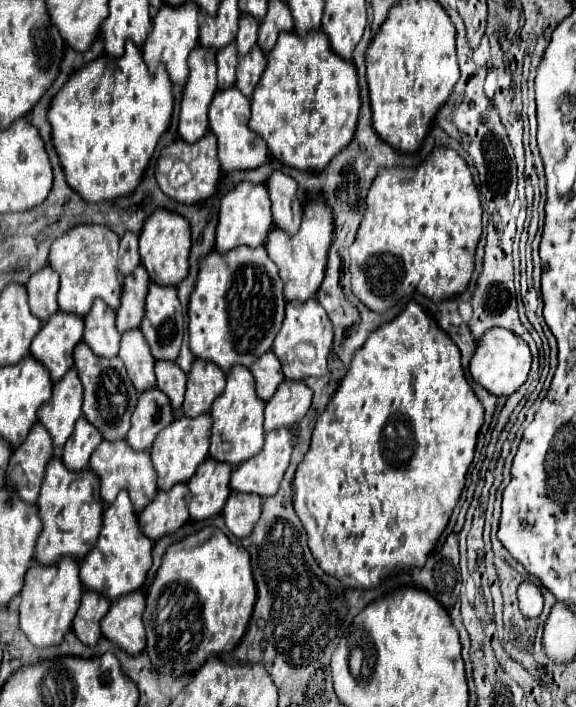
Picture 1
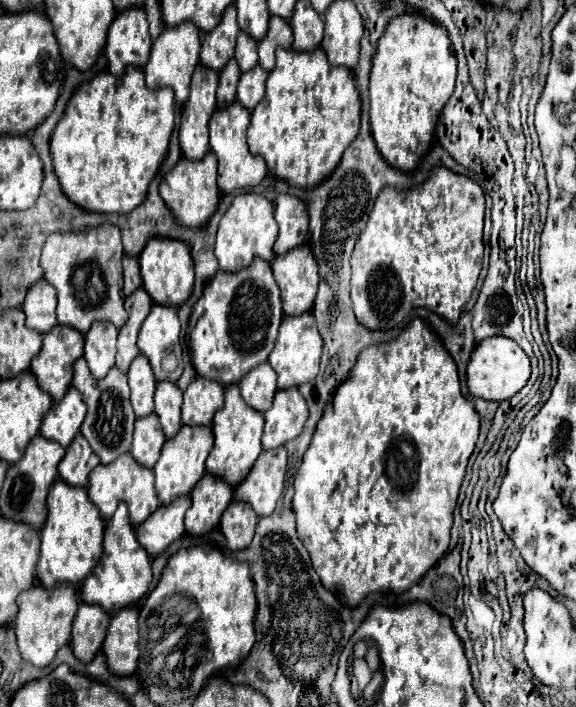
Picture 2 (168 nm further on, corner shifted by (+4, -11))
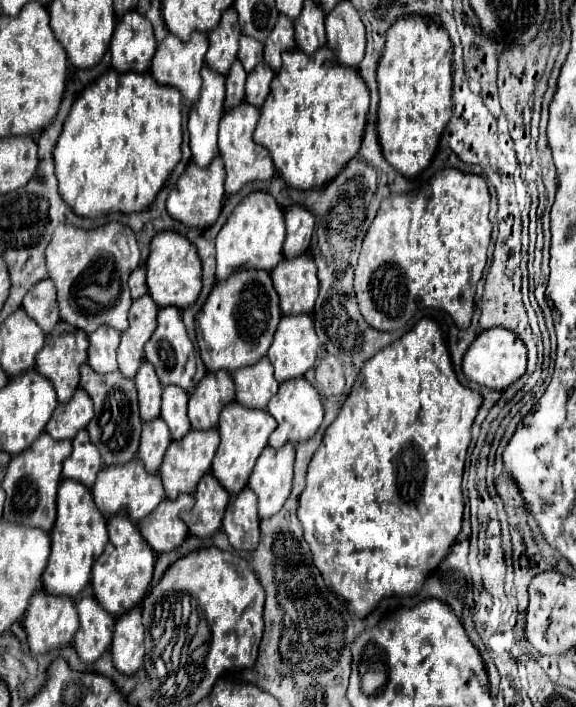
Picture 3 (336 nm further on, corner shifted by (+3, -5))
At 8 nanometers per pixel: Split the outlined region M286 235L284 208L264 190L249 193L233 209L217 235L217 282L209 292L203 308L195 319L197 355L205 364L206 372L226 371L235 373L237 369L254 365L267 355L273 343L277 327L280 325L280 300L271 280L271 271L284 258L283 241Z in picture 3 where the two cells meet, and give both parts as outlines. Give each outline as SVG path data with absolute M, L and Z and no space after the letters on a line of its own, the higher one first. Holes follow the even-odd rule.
M264 190L249 193L233 209L217 235L217 281L227 279L243 268L271 272L284 258L282 248L285 235L284 208Z
M243 268L227 279L217 281L195 319L197 355L205 364L206 372L223 370L227 373L235 373L241 367L257 363L269 352L282 316L279 296L271 280L270 271Z

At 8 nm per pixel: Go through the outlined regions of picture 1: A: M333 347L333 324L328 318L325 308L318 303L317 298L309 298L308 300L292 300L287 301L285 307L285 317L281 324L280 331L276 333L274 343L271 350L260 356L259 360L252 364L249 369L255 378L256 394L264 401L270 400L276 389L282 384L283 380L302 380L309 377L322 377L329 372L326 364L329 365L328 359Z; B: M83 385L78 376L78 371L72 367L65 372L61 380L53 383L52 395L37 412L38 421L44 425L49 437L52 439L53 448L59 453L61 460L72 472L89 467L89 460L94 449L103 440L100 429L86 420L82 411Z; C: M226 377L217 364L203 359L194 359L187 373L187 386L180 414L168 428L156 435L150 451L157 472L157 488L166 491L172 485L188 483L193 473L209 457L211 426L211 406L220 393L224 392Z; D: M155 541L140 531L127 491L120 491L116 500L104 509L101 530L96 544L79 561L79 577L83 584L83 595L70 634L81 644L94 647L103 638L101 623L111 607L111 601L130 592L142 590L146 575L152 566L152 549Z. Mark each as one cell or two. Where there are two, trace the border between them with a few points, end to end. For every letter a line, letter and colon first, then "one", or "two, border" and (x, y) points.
A: two, border (271, 350), (276, 356), (285, 378)
B: two, border (82, 414), (75, 422), (71, 434), (59, 452)
C: two, border (208, 413), (200, 413), (195, 416), (180, 414)
D: two, border (84, 590), (86, 588), (102, 593), (110, 601)

